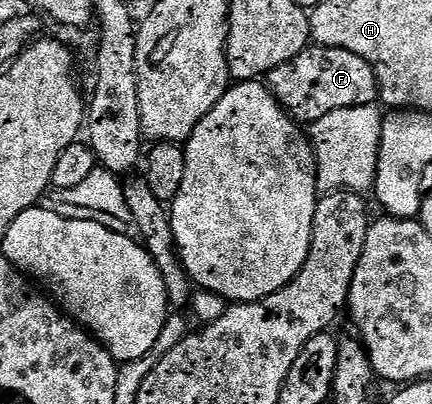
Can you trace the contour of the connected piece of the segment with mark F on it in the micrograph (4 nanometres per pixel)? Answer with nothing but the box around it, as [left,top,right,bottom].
[265,45,379,125]

